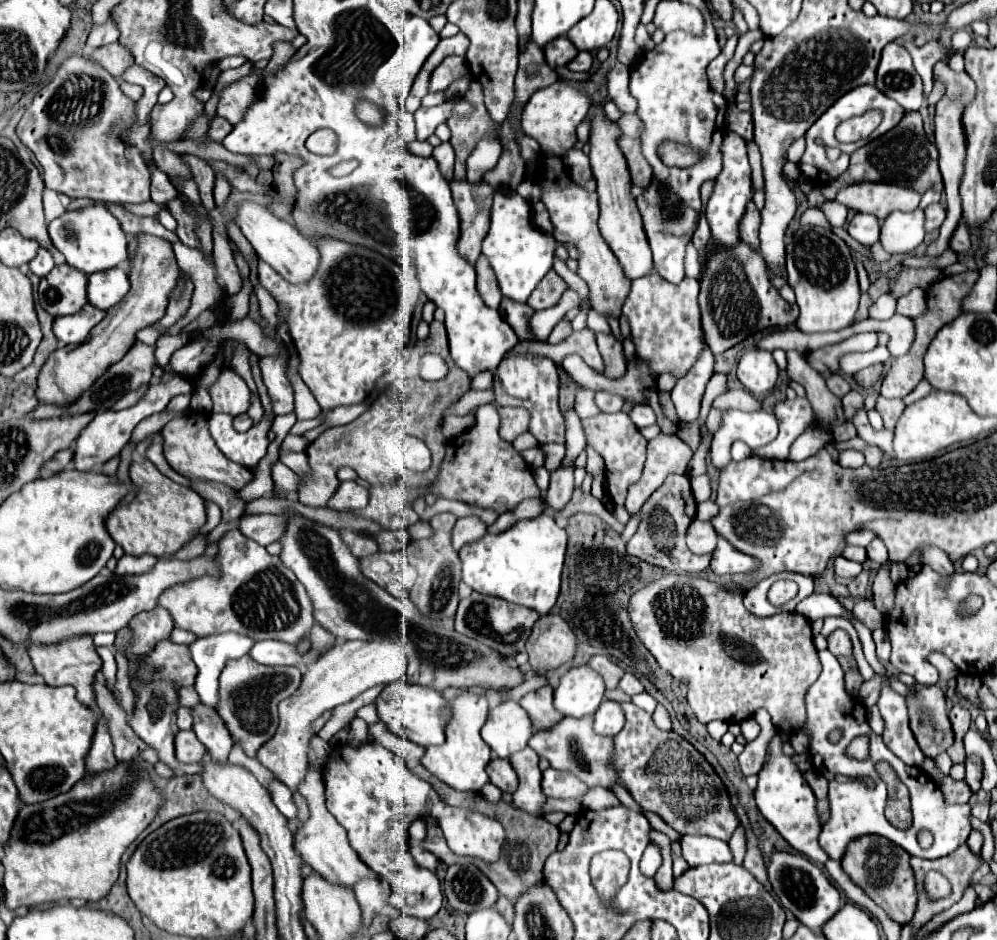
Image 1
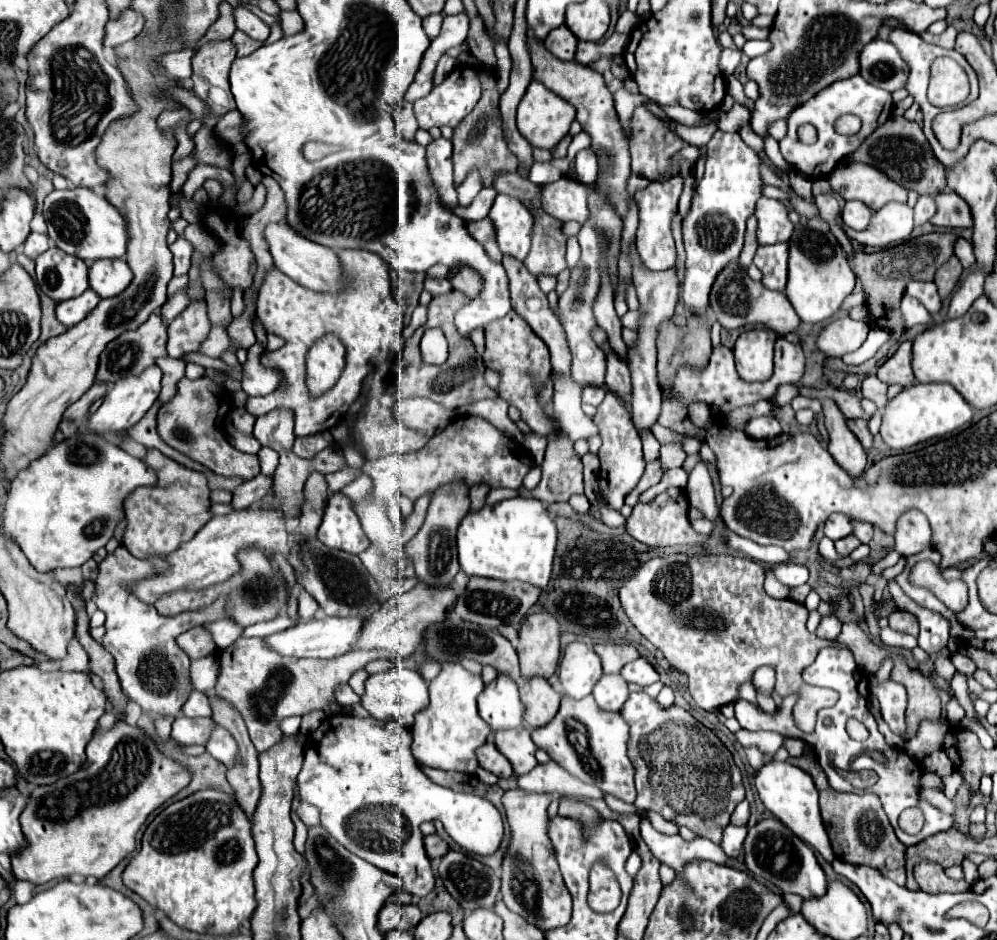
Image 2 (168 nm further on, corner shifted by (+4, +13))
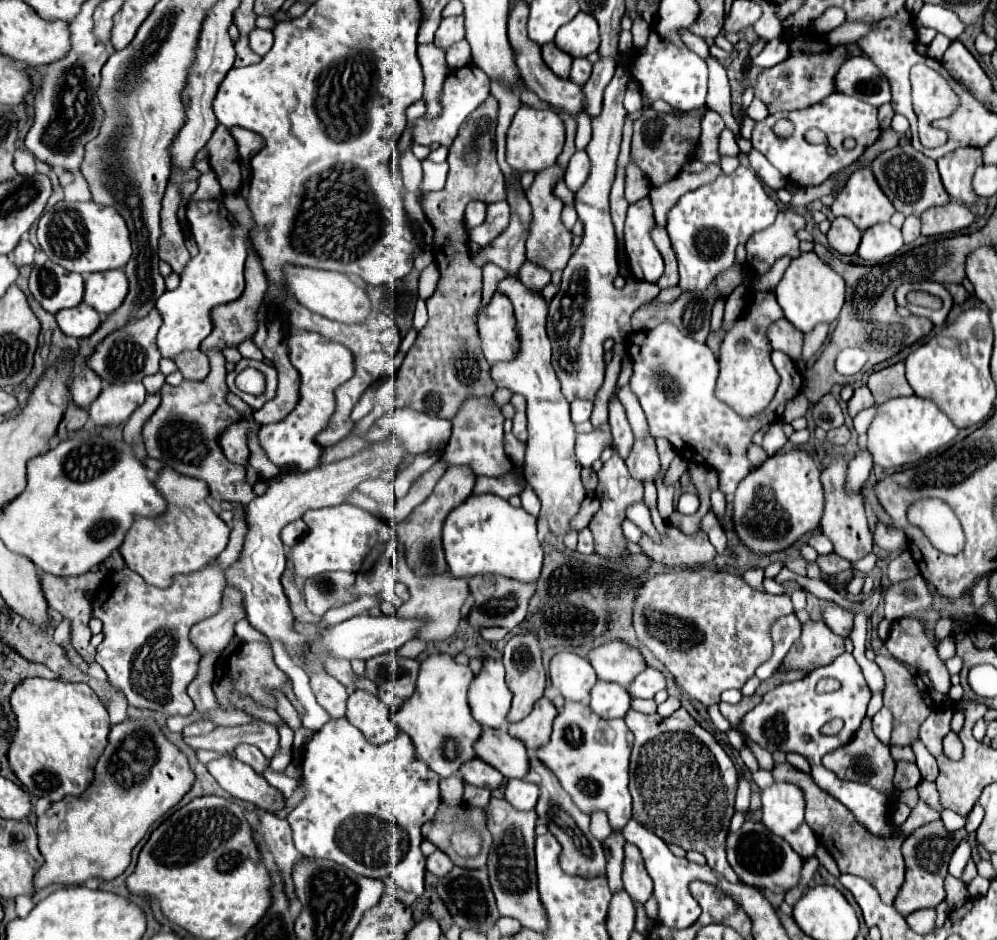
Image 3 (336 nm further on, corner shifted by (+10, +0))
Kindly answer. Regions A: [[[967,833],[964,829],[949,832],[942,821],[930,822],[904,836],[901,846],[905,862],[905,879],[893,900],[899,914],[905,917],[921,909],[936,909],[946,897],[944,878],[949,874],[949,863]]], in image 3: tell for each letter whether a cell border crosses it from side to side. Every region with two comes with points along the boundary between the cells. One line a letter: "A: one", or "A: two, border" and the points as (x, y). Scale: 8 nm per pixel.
A: one

